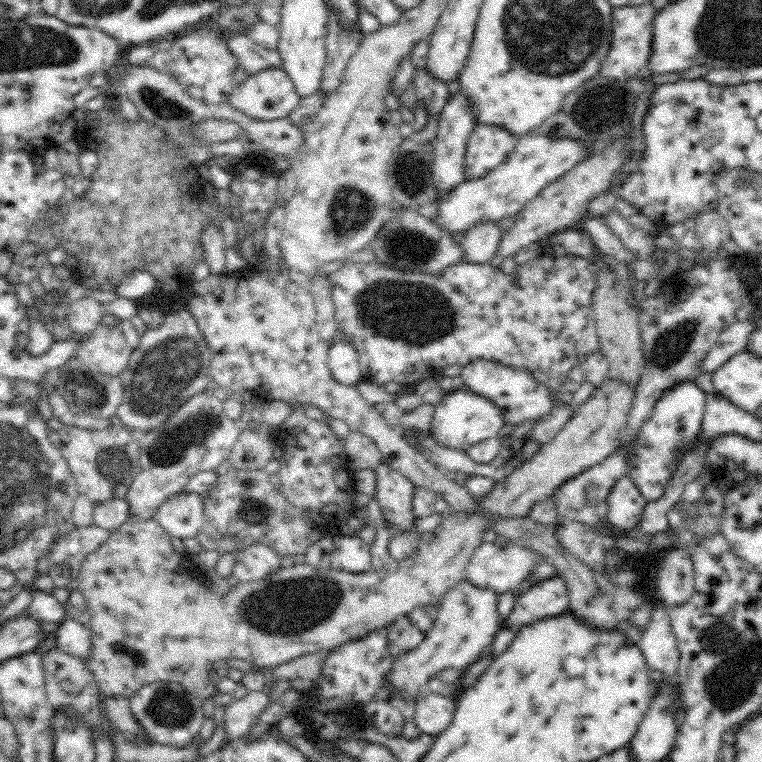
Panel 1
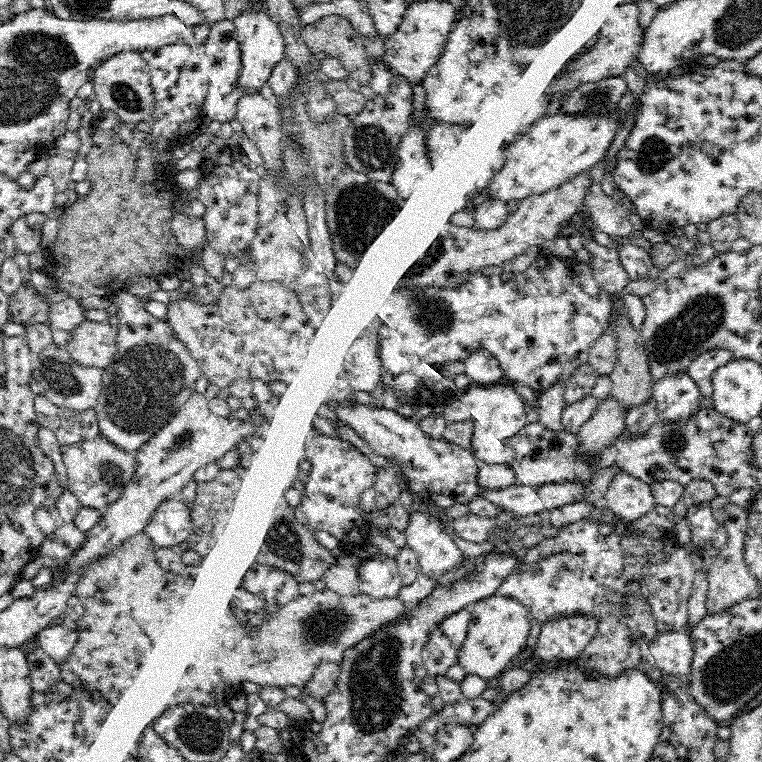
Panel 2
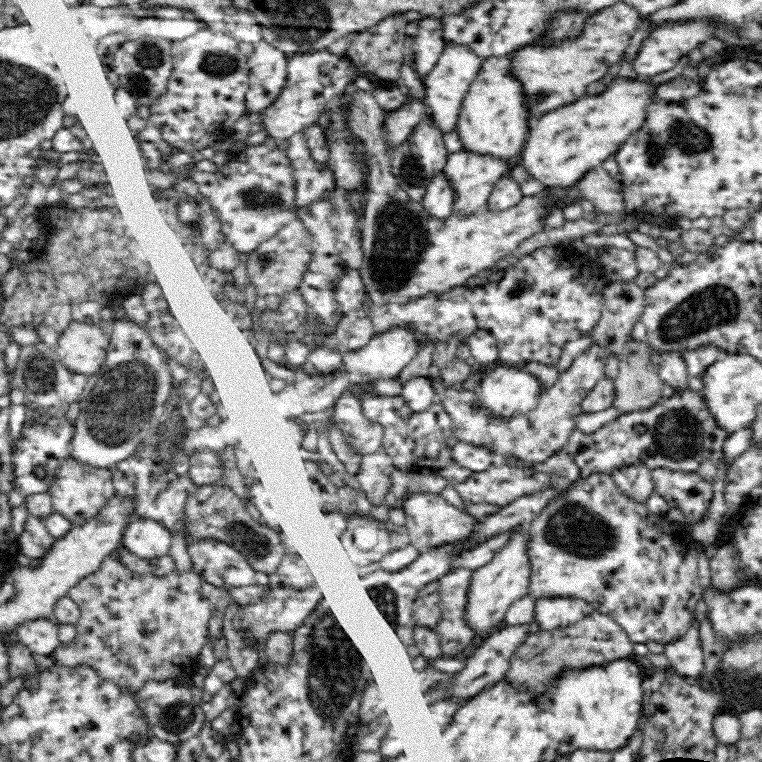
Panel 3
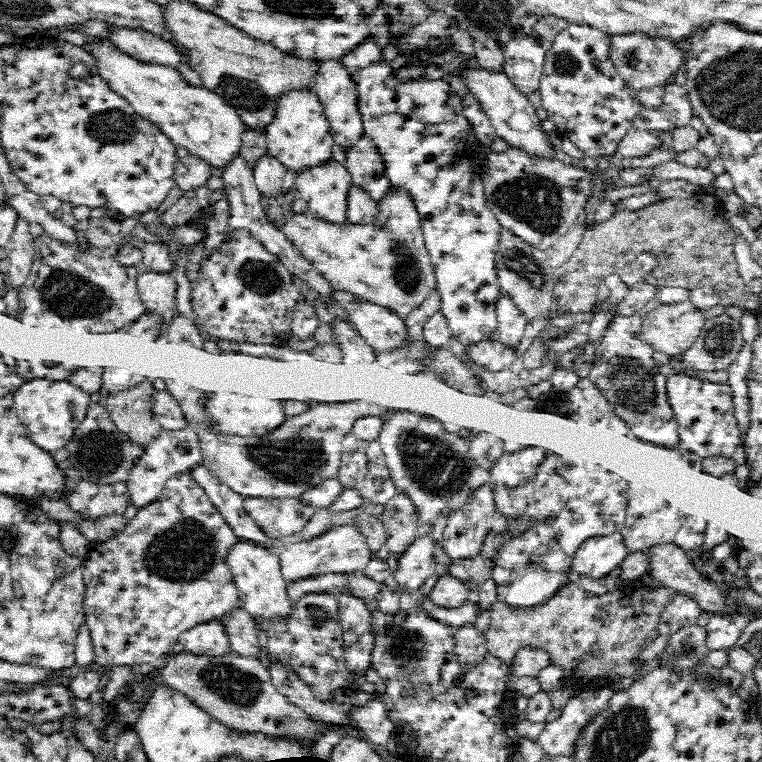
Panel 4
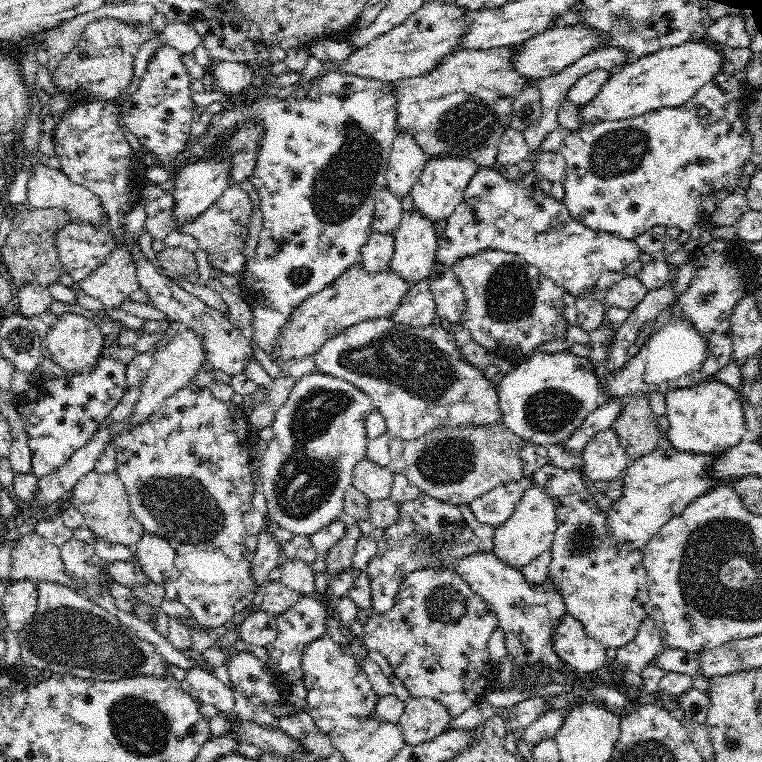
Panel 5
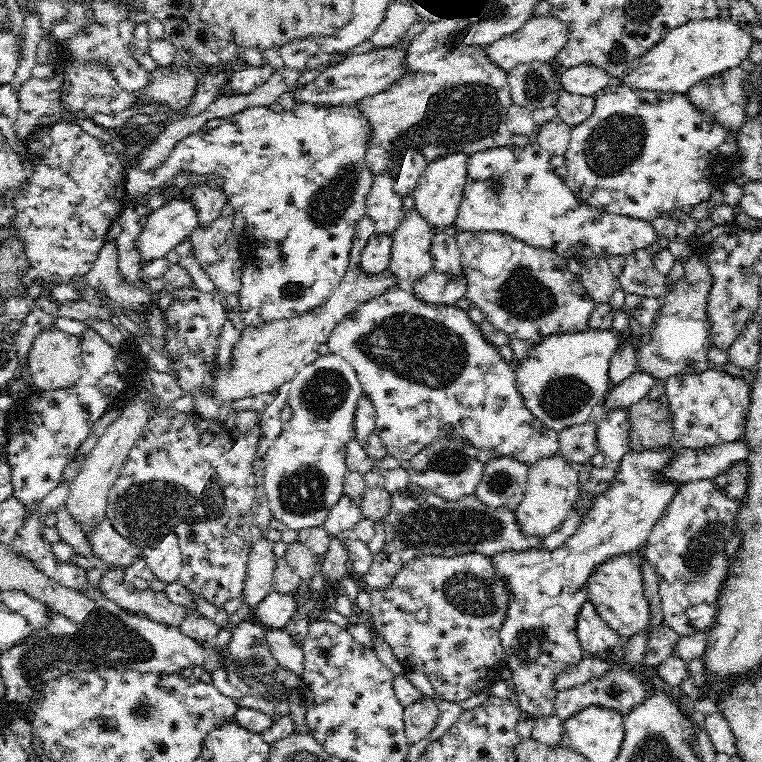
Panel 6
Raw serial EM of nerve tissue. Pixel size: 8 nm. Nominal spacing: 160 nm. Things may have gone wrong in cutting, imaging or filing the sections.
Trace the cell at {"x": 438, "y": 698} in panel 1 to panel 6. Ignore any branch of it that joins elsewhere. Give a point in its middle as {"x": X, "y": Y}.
{"x": 354, "y": 714}

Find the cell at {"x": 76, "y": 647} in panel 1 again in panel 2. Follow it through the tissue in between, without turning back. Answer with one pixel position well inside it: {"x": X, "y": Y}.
{"x": 58, "y": 641}

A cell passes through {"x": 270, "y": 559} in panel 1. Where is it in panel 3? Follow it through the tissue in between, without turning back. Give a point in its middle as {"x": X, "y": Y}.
{"x": 219, "y": 564}

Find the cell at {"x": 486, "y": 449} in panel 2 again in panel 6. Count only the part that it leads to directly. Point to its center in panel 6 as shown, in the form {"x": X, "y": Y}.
{"x": 560, "y": 382}

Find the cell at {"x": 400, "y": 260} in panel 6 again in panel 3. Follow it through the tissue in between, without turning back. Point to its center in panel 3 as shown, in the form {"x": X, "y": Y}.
{"x": 475, "y": 175}

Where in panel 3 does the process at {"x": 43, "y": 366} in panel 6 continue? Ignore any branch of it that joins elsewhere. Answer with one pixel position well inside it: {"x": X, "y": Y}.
{"x": 84, "y": 347}

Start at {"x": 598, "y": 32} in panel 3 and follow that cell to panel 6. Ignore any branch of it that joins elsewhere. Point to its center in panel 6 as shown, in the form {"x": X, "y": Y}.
{"x": 449, "y": 98}

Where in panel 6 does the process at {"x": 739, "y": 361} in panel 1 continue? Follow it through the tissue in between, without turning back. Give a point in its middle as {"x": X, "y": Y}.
{"x": 708, "y": 409}

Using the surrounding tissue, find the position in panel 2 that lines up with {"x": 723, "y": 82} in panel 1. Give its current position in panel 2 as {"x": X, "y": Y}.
{"x": 728, "y": 79}

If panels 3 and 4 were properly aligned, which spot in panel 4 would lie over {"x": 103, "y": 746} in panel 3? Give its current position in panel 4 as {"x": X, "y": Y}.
{"x": 646, "y": 760}

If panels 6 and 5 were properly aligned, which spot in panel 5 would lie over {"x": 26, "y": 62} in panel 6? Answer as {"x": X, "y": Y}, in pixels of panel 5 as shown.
{"x": 36, "y": 47}

